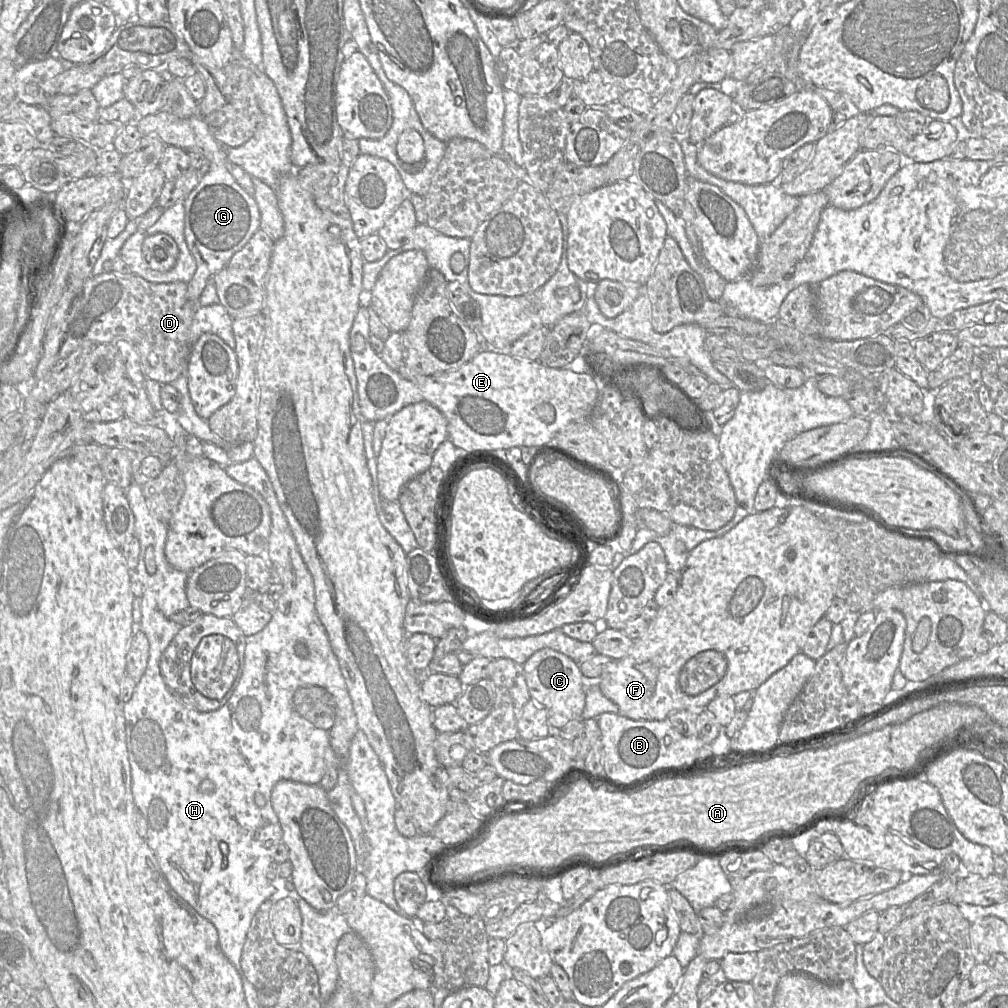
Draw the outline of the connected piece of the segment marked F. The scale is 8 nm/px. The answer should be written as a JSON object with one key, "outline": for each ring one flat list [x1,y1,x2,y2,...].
{"outline":[[798,505,773,506,743,518,724,535,705,540,689,554,685,566,679,573,679,585,672,602,659,607,657,615,649,621,645,634,633,644,627,655,608,663,598,679,602,693,613,701,622,714,632,720,663,721,673,712,689,710,699,715,715,698,732,697,743,691,756,691,770,676,786,666,799,652,815,624,825,616,835,592,840,576,840,554,831,532,826,528,826,520,821,520,806,508]]}

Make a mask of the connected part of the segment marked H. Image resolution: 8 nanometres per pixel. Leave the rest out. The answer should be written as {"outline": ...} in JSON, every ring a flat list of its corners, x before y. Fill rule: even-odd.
{"outline":[[252,457,251,459,245,461,245,462,241,462,241,463,231,463,230,465,228,466,223,466,223,468,225,468,225,471,226,473,231,477,233,478,235,481,243,484,243,485,247,485,251,488,253,488,254,490,256,490,259,494,261,494,261,496,265,499,265,501,268,503,269,505,269,508,270,508,270,512,271,512,271,532,270,532,270,536,269,536,269,541,268,541,268,547,267,547,267,551,266,551,266,558,270,564,270,566,272,567,272,579,271,579,271,583,272,582,280,582,283,586,283,590,282,590,282,594,280,596,280,598,277,600,276,602,276,607,274,609,274,611,272,612,272,618,270,620,270,622,258,633,256,634,253,634,253,635,250,635,250,636,247,636,245,638,245,652,244,652,244,668,243,668,243,672,242,672,242,675,241,675,241,678,237,684,237,687,235,688,233,694,231,695,231,697,228,699,228,701,223,705,221,706,219,709,217,710,214,710,214,711,210,711,210,712,200,712,186,704,183,704,181,701,179,701,170,691,169,689,167,688,164,680,163,680,163,677,161,675,161,671,160,671,160,660,161,660,161,657,162,657,162,654,164,653,166,647,159,647,158,645,158,640,157,640,157,647,158,647,158,656,157,656,157,660,156,660,156,668,155,669,155,657,152,657,152,653,150,653,150,649,152,649,152,642,151,640,148,640,149,641,149,658,148,658,148,663,147,663,147,666,146,666,146,670,145,670,145,673,143,674,143,676,141,677,141,679,137,682,136,684,136,687,133,691,133,695,132,695,132,698,124,704,124,717,125,717,125,736,126,736,126,747,127,747,127,755,128,755,128,761,129,761,129,765,130,765,130,773,131,773,131,792,132,792,132,796,133,796,133,800,134,800,134,803,135,803,135,806,136,806,136,809,138,809,144,816,144,818,146,819,147,823,148,823,148,831,147,831,147,835,146,835,146,843,148,844,148,846,150,847,150,849,153,851,153,853,155,854,157,860,158,860,158,863,160,865,160,868,161,870,163,871,164,873,164,876,166,878,166,881,169,885,169,887,171,888,171,890,178,896,180,897,182,900,184,900,186,903,188,903,197,913,199,913,202,917,204,917,205,919,207,919,209,922,211,922,214,927,216,928,217,932,218,932,218,938,219,938,219,946,220,946,220,949,221,951,223,952,223,954,226,956,226,958,232,963,232,965,236,968,237,972,239,973,240,976,244,976,243,974,243,971,242,971,242,968,241,968,241,955,242,955,242,950,243,950,243,946,244,946,244,943,245,943,245,940,246,940,246,937,247,937,247,932,249,930,249,927,250,927,250,924,251,924,251,921,252,921,252,918,253,916,255,915,256,911,258,910,258,908,260,907,260,905,267,899,269,899,271,897,271,895,276,891,276,889,274,888,274,886,272,886,271,882,267,879,266,877,266,872,268,870,268,867,270,865,270,863,273,860,273,856,274,856,274,853,275,853,275,850,277,848,277,846,282,843,282,837,283,837,283,832,282,832,282,828,280,826,280,822,278,820,278,817,277,815,275,814,274,810,273,810,273,807,272,807,272,804,271,804,271,792,272,792,272,789,273,787,275,786,275,784,277,782,279,782,280,780,290,780,290,781,294,781,294,782,299,782,299,783,303,783,303,784,309,784,309,785,317,785,320,783,324,773,325,773,325,769,327,768,328,765,335,765,337,764,337,772,339,770,339,759,336,757,336,756,333,756,334,755,334,752,332,751,332,748,330,746,330,743,329,743,329,735,315,735,313,734,314,732,314,728,316,729,319,729,319,728,322,728,322,729,319,729,319,731,328,731,332,728,333,724,334,724,334,721,335,721,335,704,339,704,339,703,343,703,343,707,345,707,345,710,346,710,346,705,348,707,348,711,352,710,352,713,355,715,355,712,354,712,354,709,353,709,353,705,352,705,352,701,351,701,351,698,349,696,349,693,347,691,347,688,346,688,346,683,345,683,345,680,342,676,342,673,341,673,341,670,340,670,340,666,339,666,339,662,337,660,337,657,335,656,333,650,332,650,332,647,331,647,331,644,329,642,329,638,328,638,328,635,327,635,327,632,323,626,323,624,321,623,319,617,318,617,318,614,316,612,316,609,315,609,315,589,314,589,314,584,313,584,313,579,312,579,312,576,299,552,299,549,297,547,297,544,296,544,296,541,295,541,295,538,294,538,294,535,290,529,290,526,287,522,287,519,285,518,285,515,283,514,279,504,278,504,278,501,277,501,277,497,276,497,276,494,275,494,275,491,273,489,273,486,272,486,272,483,266,473,266,471,264,470,264,468,261,466,261,464,259,463,259,461],[298,642,301,642,303,644,305,644,307,647,308,647,308,656,307,657,299,657,296,655,295,653,295,645,298,643],[256,793,260,793,264,799,264,804,262,806,258,806,256,805,255,801,254,801,254,797,255,797,255,794]]}

